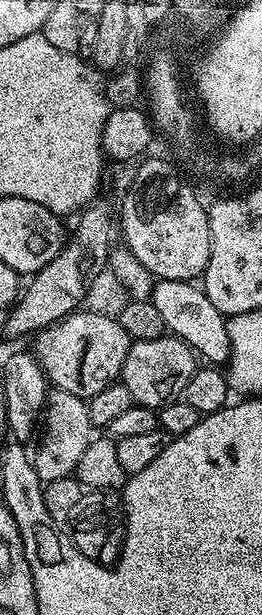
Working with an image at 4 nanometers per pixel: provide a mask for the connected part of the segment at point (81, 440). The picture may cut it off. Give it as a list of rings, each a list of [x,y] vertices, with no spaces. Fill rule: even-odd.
[[[52,390],[47,396],[47,405],[41,416],[42,423],[43,436],[39,439],[39,448],[33,451],[36,480],[46,485],[53,481],[72,478],[85,449],[89,449],[91,440],[97,435],[97,428],[89,417],[87,400],[73,393]]]

